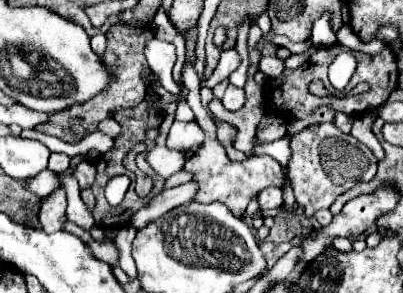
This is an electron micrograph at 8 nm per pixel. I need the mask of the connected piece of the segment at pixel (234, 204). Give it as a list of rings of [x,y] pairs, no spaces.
[[[192,26],[184,32],[184,40],[186,40],[186,66],[182,70],[182,80],[184,80],[184,88],[188,90],[186,100],[192,108],[192,112],[196,114],[196,124],[204,130],[204,144],[198,152],[194,152],[186,164],[184,170],[194,174],[194,180],[200,184],[200,190],[196,194],[194,200],[202,202],[202,204],[210,204],[210,202],[222,202],[234,216],[242,216],[246,212],[248,202],[252,200],[252,196],[256,196],[260,190],[268,188],[268,186],[284,186],[284,174],[282,174],[282,166],[270,158],[270,156],[252,156],[246,162],[232,162],[228,160],[222,144],[216,138],[216,126],[214,120],[210,118],[210,114],[204,110],[204,106],[200,104],[200,76],[194,70],[194,62],[196,62],[196,40],[198,40],[198,26]]]

